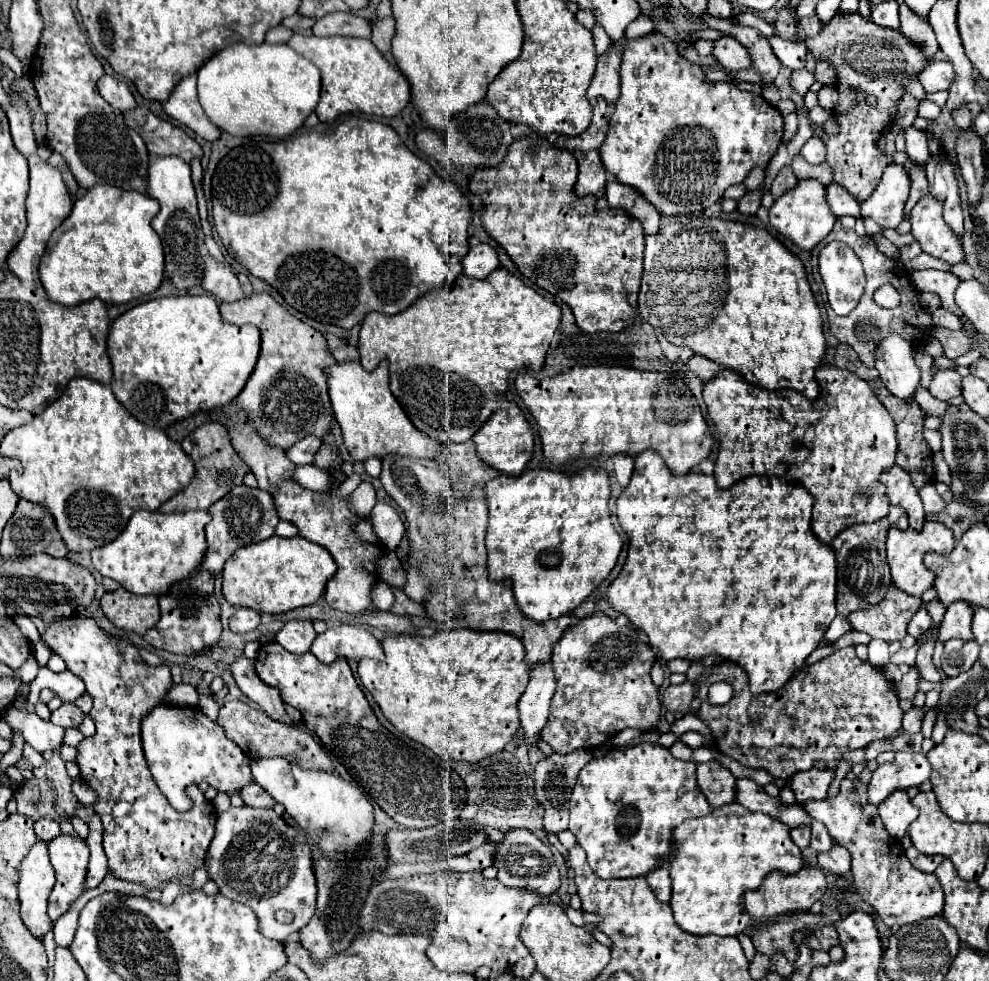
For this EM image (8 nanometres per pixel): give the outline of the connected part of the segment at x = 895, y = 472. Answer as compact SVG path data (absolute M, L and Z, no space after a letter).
M895 464L893 468L887 468L885 472L881 472L881 482L887 486L889 502L893 506L905 508L909 516L909 526L915 530L921 530L925 522L925 512L923 512L921 498L917 494L917 488L911 482L909 472L905 472L901 466Z

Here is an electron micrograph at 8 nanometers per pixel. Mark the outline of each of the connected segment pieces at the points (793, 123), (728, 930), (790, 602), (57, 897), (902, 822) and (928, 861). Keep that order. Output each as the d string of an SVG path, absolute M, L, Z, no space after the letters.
M787 114L783 116L785 120L785 134L783 134L783 140L791 140L799 128L799 116L797 114Z
M725 804L713 808L709 816L685 820L673 830L673 856L669 856L673 892L669 906L673 910L675 922L689 934L719 934L719 936L737 936L751 922L749 912L743 906L743 894L747 890L757 890L761 880L773 872L781 870L783 874L793 874L803 866L801 850L789 836L789 826L765 816L761 812L751 812L741 804Z
M645 450L635 456L635 472L629 486L617 498L617 516L621 528L629 534L629 554L625 566L607 590L607 598L611 606L625 614L637 628L641 628L649 636L649 644L661 654L663 660L671 658L705 658L709 654L717 654L721 658L733 660L739 664L751 682L751 692L775 692L779 690L795 670L799 670L807 656L819 646L821 638L825 636L829 624L835 618L835 596L837 596L837 562L833 556L833 548L823 544L811 530L811 510L813 510L813 496L801 486L779 476L749 476L733 484L733 488L719 488L713 476L701 472L687 472L685 476L673 476L661 456L653 450Z
M61 834L49 842L49 858L57 872L57 884L49 898L49 918L55 922L85 890L89 848L75 834Z
M897 790L885 798L885 804L879 804L879 816L883 818L887 832L895 838L901 838L901 836L905 836L909 824L919 816L919 812L909 802L907 792Z
M913 846L907 848L905 854L907 854L907 858L911 860L911 864L913 864L917 870L927 872L927 874L935 872L935 868L945 860L943 856L921 856L921 852L917 852L917 848L913 848Z

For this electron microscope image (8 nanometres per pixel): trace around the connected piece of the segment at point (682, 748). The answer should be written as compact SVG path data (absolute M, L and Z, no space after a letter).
M677 740L669 750L671 750L671 754L673 754L675 758L679 758L679 760L691 760L691 756L693 756L693 750L691 750L687 744L683 744L681 740Z

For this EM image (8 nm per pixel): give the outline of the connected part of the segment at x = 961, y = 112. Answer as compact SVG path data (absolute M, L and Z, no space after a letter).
M957 108L953 112L953 120L955 120L955 126L959 126L959 130L969 130L969 126L973 124L971 122L971 112L967 108Z

